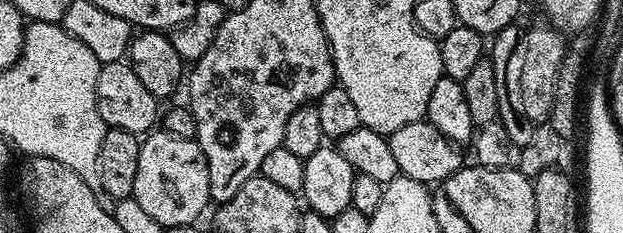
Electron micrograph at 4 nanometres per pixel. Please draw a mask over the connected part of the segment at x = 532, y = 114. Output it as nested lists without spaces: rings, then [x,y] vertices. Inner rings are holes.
[[[549,23],[534,25],[523,32],[516,43],[516,51],[512,51],[512,59],[508,59],[508,99],[528,120],[535,123],[549,122],[552,111],[553,96],[556,94],[557,71],[560,70],[561,59],[568,52],[568,46],[561,32]]]

